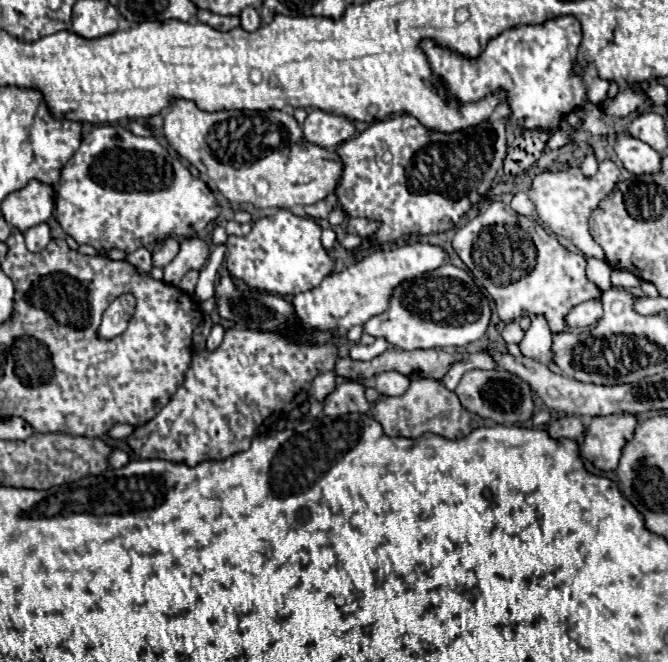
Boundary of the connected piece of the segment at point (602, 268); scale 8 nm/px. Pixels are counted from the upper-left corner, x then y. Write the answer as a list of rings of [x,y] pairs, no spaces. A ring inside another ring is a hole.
[[[588,258],[588,268],[586,268],[586,276],[590,282],[594,282],[602,292],[608,290],[610,284],[610,272],[612,268],[606,262],[600,262],[596,258]]]

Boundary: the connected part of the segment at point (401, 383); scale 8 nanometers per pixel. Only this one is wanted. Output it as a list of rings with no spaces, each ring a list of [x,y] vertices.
[[[382,372],[376,376],[376,390],[382,396],[400,396],[408,390],[410,378],[400,372]]]

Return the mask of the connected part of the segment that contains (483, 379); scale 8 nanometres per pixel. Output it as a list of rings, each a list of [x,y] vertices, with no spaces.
[[[500,368],[466,372],[466,386],[458,386],[456,394],[460,398],[460,404],[464,404],[464,408],[468,408],[470,412],[476,412],[482,418],[504,424],[504,426],[526,422],[528,418],[532,418],[534,408],[536,408],[530,384],[518,378],[516,374],[510,374]]]

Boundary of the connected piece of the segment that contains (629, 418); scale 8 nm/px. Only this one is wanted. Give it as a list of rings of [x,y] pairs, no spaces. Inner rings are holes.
[[[610,414],[592,418],[586,436],[580,440],[580,454],[602,472],[618,468],[622,448],[632,440],[638,420],[634,414]]]

